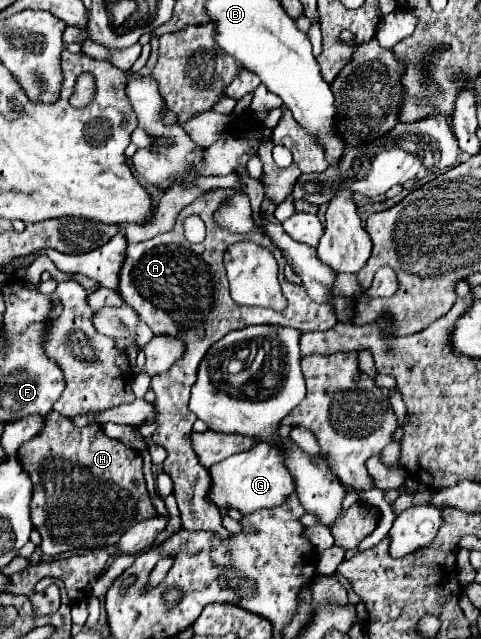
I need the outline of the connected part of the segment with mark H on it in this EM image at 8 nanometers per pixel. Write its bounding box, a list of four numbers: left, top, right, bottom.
[18,411,158,555]

